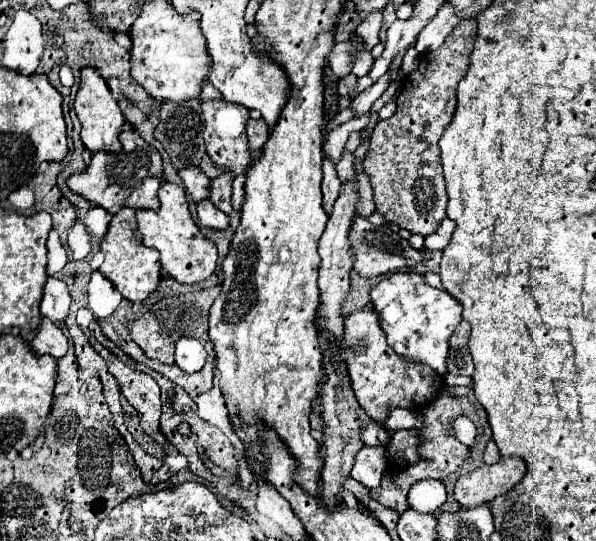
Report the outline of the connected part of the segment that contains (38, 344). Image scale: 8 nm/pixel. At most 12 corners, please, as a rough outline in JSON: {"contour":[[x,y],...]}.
{"contour":[[48,317],[30,345],[34,353],[64,357],[62,329]]}

